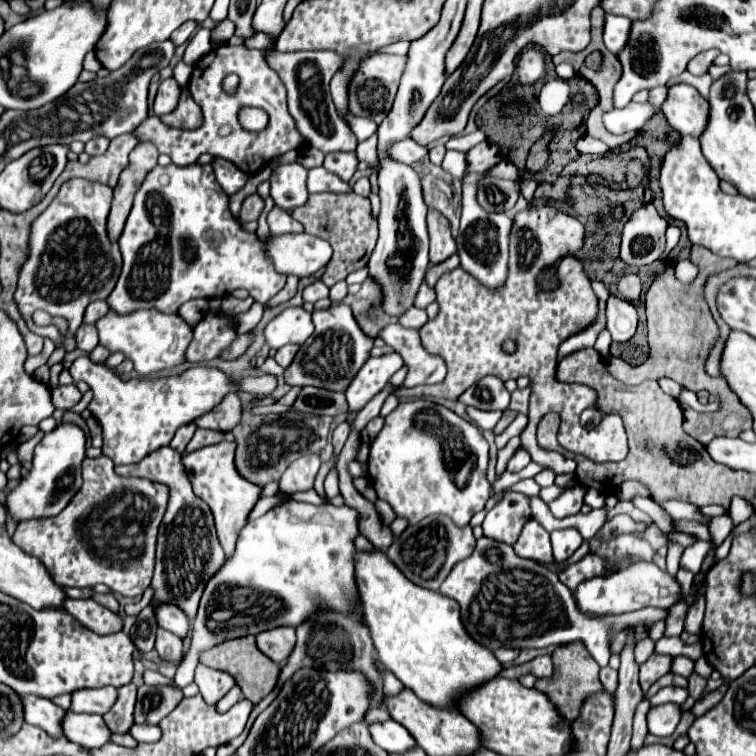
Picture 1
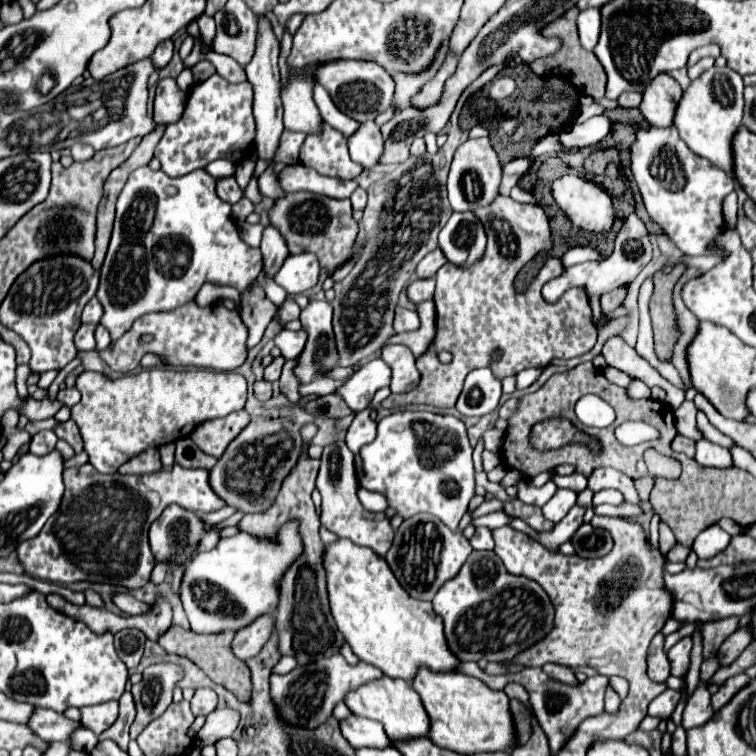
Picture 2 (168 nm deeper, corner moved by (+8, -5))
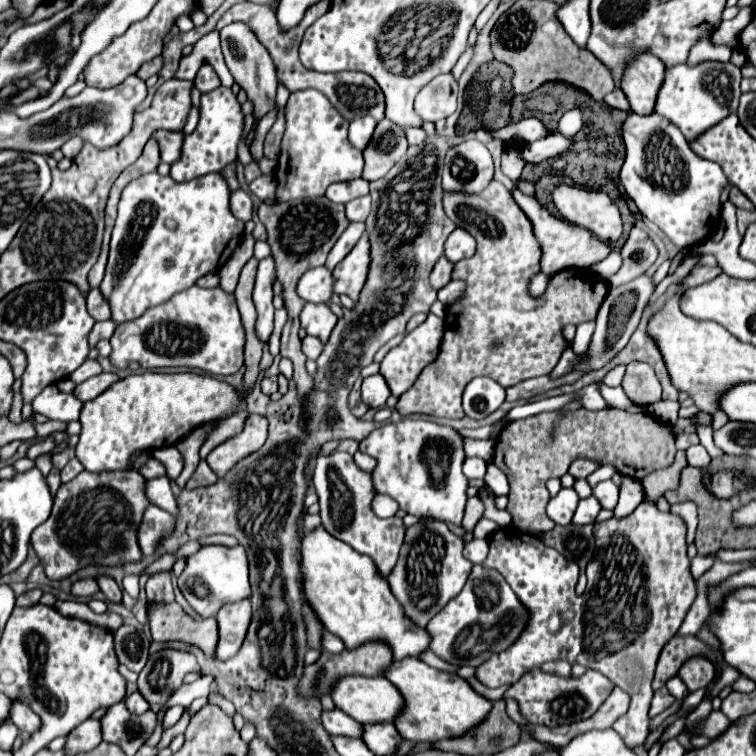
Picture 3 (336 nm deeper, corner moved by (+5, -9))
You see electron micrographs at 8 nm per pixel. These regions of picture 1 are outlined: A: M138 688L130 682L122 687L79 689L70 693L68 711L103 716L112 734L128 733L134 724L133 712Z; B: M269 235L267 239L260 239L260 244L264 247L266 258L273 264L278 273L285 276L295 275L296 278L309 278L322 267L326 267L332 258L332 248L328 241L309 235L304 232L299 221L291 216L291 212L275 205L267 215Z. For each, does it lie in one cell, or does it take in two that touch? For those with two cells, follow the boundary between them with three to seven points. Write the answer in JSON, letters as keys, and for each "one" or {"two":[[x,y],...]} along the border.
{"A":{"two":[[116,688],[116,696],[111,706],[103,715]]},"B":{"two":[[270,232],[273,234],[303,232]]}}

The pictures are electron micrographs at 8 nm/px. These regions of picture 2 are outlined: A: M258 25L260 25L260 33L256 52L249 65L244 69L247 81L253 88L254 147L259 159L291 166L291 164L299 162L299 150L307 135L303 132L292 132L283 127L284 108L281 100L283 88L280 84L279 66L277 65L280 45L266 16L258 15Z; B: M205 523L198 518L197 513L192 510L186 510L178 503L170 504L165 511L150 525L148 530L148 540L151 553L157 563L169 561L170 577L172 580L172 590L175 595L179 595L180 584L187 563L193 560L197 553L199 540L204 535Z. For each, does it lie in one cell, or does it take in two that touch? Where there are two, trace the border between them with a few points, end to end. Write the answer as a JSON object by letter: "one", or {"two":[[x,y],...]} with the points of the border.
{"A":{"two":[[284,128],[280,133],[271,160]]},"B":"one"}

